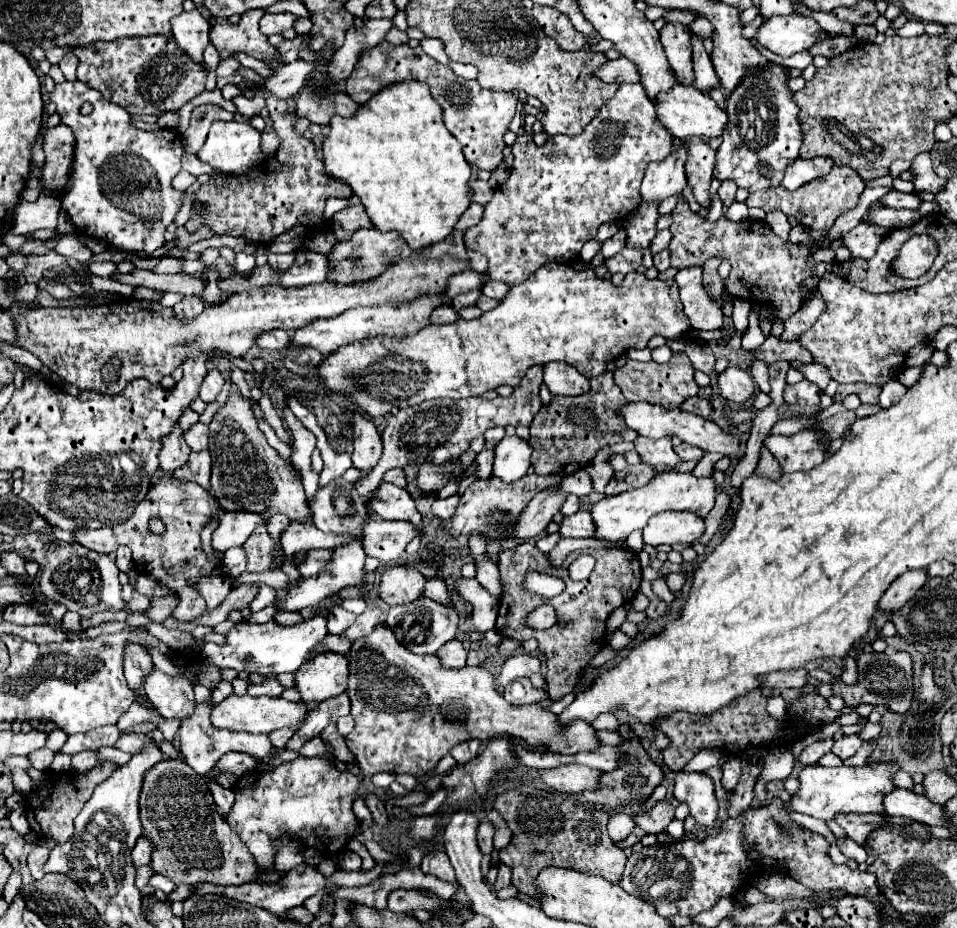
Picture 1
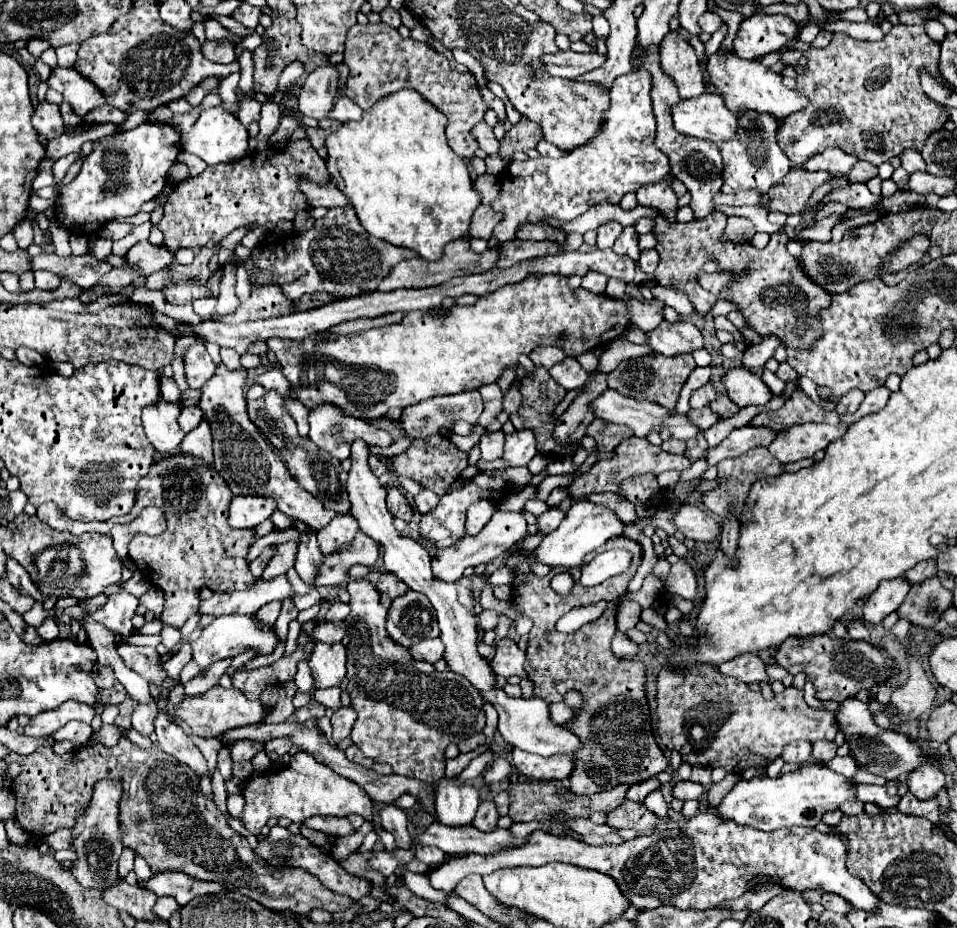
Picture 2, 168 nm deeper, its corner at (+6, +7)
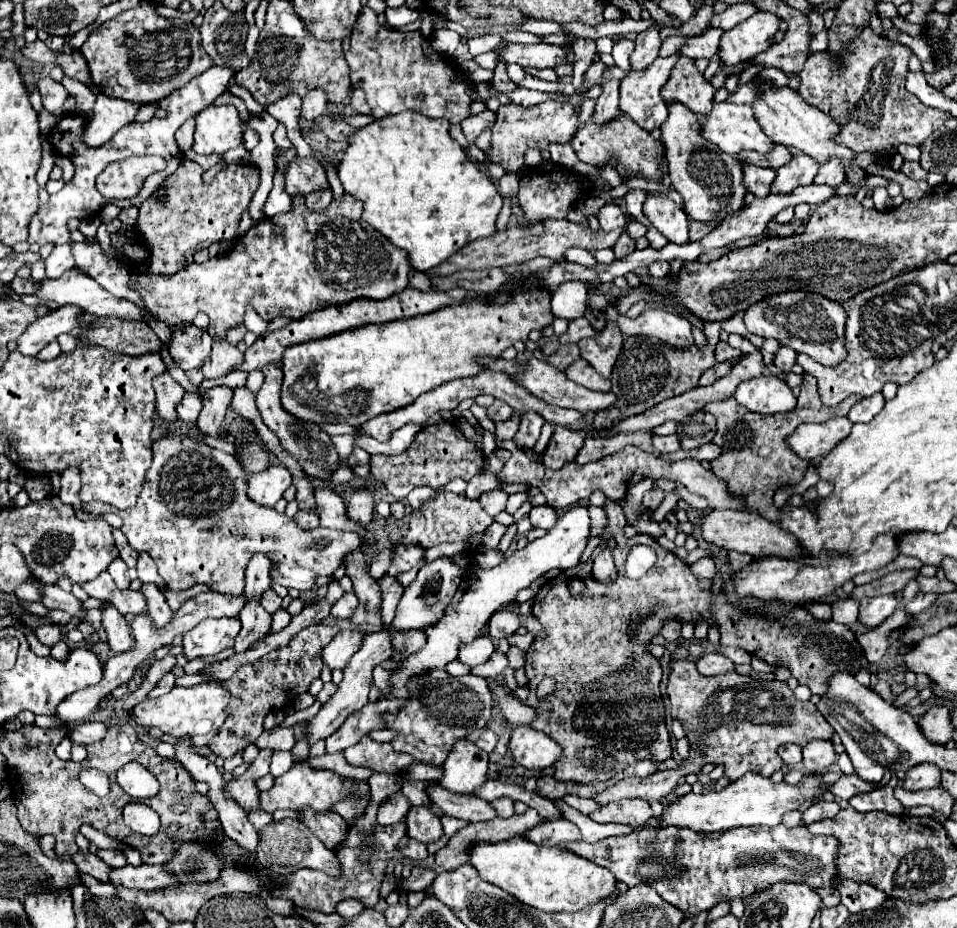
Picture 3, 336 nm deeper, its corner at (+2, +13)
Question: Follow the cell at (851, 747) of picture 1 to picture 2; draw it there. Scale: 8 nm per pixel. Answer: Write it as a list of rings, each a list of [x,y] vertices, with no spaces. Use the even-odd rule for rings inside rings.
[[[815,741],[813,743],[813,761],[815,763],[827,763],[837,755],[839,745],[835,741]]]

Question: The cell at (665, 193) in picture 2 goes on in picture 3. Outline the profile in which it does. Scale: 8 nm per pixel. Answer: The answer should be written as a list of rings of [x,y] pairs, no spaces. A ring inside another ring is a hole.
[[[647,197],[643,209],[653,227],[657,227],[671,243],[689,243],[689,219],[673,201],[665,197]]]

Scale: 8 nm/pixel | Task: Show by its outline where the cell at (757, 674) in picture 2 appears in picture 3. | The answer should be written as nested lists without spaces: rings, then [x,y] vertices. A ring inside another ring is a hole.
[[[705,653],[701,659],[697,659],[695,665],[697,665],[697,669],[701,671],[701,675],[727,673],[727,671],[731,671],[731,669],[735,667],[727,657],[719,655],[719,653]]]

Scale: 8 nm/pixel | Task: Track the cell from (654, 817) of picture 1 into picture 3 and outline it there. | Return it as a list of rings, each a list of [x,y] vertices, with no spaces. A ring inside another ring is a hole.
[[[623,799],[619,803],[609,803],[605,807],[599,807],[597,811],[589,813],[589,817],[597,823],[621,823],[639,827],[645,825],[653,813],[645,799]]]

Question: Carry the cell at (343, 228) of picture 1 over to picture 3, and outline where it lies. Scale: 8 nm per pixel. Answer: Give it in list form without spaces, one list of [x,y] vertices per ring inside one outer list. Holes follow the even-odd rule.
[[[295,157],[289,161],[285,169],[285,191],[289,195],[307,195],[323,187],[327,187],[327,175],[315,159]]]

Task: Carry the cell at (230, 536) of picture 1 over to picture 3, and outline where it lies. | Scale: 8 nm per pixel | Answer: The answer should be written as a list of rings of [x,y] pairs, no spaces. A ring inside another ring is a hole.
[[[271,465],[269,469],[251,475],[247,493],[255,503],[273,507],[283,497],[283,491],[289,485],[291,485],[291,473],[285,467]]]

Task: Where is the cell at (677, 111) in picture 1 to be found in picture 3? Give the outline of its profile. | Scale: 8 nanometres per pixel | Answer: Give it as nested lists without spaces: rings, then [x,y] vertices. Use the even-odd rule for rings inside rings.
[[[729,101],[713,103],[711,115],[701,119],[701,135],[729,155],[747,149],[769,153],[775,145],[755,121],[751,105],[735,105]]]

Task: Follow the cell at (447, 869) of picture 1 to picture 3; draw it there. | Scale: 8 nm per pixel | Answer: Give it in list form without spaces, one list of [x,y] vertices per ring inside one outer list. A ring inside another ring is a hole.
[[[411,807],[405,823],[407,823],[407,835],[427,845],[439,841],[443,835],[439,817],[433,815],[427,807]]]

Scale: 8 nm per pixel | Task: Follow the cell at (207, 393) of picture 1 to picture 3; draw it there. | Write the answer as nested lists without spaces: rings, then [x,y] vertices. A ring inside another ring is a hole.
[[[195,325],[171,329],[167,349],[173,361],[183,369],[197,369],[203,365],[203,359],[211,353],[211,337],[207,331],[197,329]]]

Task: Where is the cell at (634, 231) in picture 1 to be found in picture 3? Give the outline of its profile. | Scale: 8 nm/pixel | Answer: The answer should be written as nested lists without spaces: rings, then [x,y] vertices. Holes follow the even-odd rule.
[[[623,233],[623,235],[619,237],[619,241],[617,241],[617,245],[613,247],[613,251],[615,251],[615,259],[623,259],[623,257],[627,257],[629,253],[635,251],[635,241],[633,241],[627,233]]]

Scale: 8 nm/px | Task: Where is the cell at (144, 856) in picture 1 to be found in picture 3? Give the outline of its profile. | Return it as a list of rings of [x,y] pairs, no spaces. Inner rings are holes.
[[[97,851],[97,855],[109,865],[109,867],[123,867],[127,861],[125,861],[125,855],[121,851]]]

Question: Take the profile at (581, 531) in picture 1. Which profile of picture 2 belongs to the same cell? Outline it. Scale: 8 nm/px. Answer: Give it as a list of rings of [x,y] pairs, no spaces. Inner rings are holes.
[[[553,507],[553,509],[549,509],[547,513],[543,513],[543,515],[539,515],[537,519],[537,525],[539,525],[539,531],[541,533],[545,533],[545,535],[549,535],[549,533],[553,533],[557,527],[559,527],[559,523],[563,521],[563,511],[561,509],[557,509],[557,507]]]

